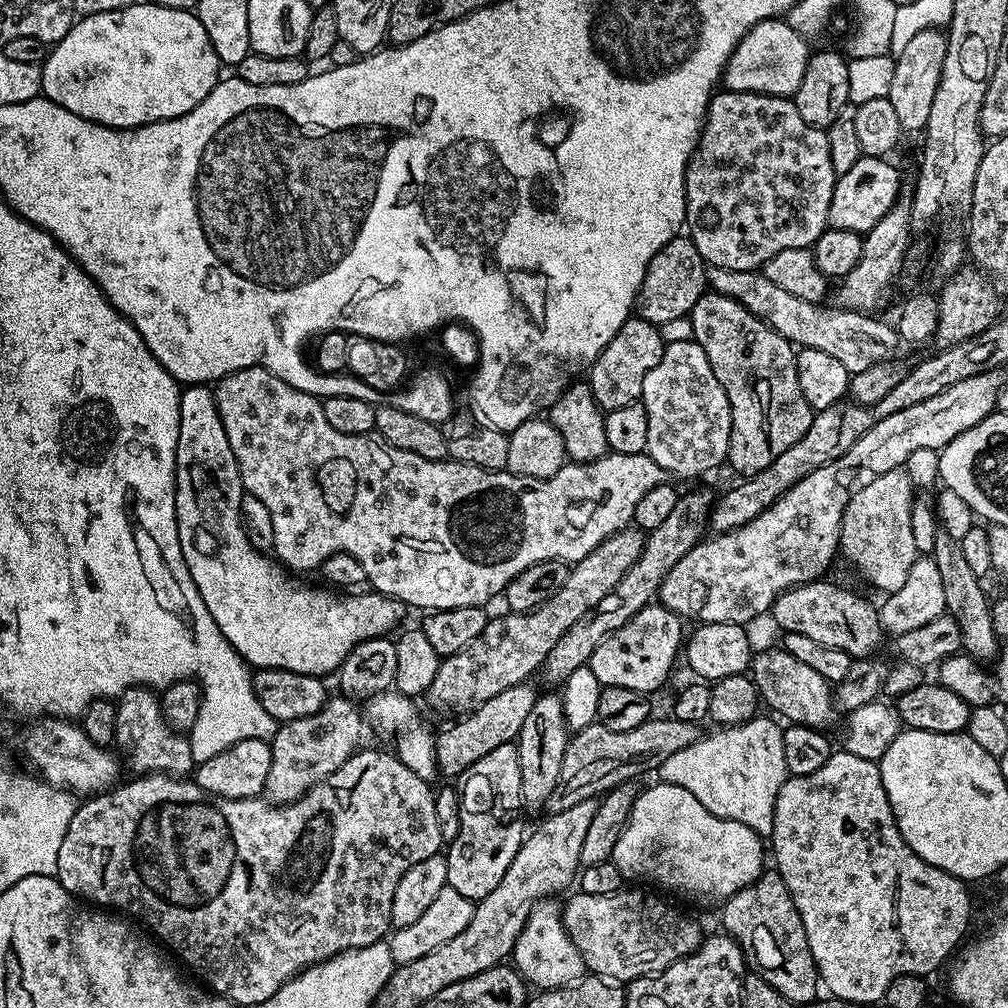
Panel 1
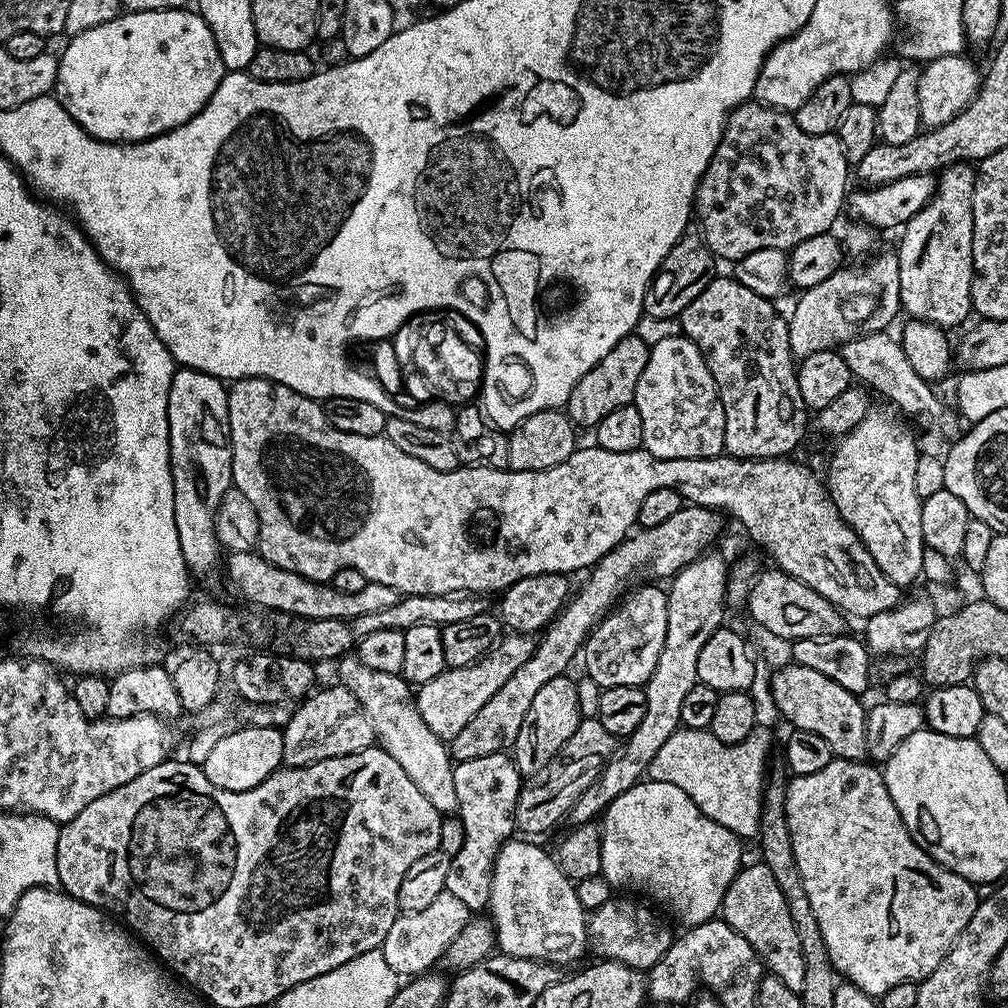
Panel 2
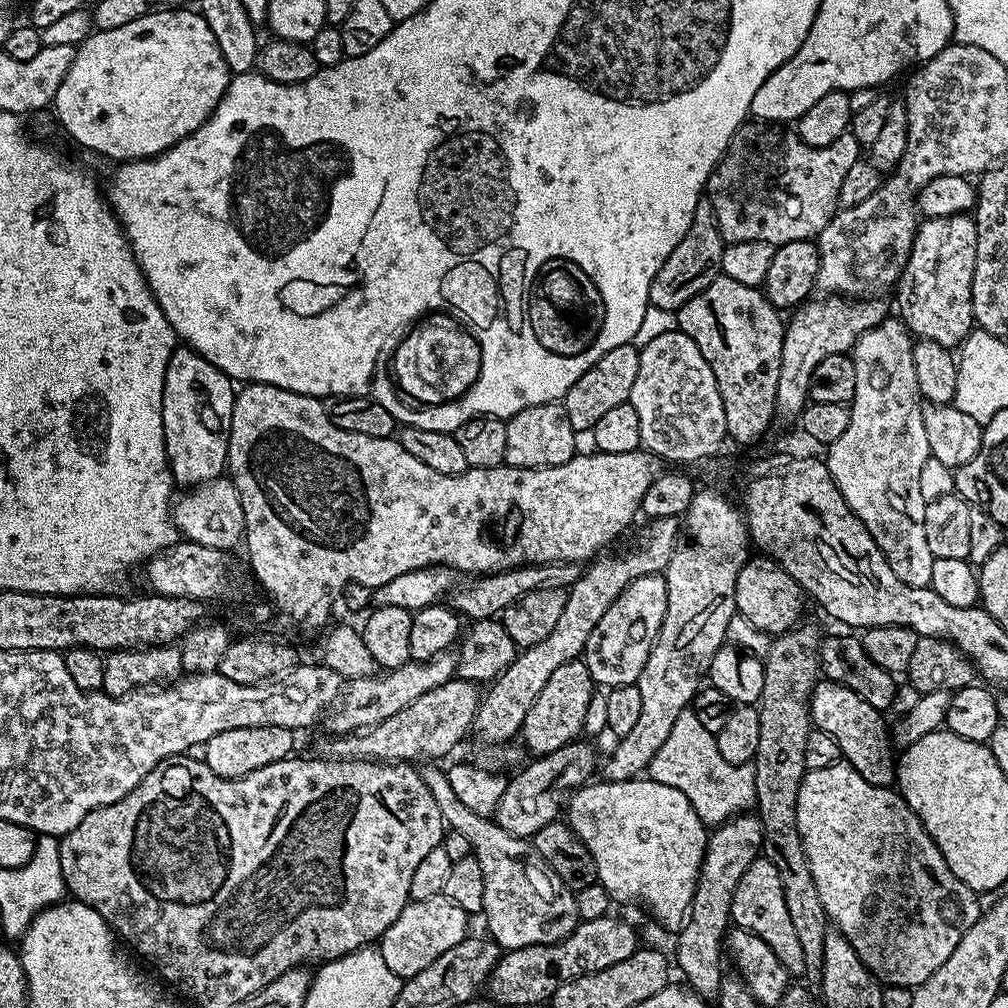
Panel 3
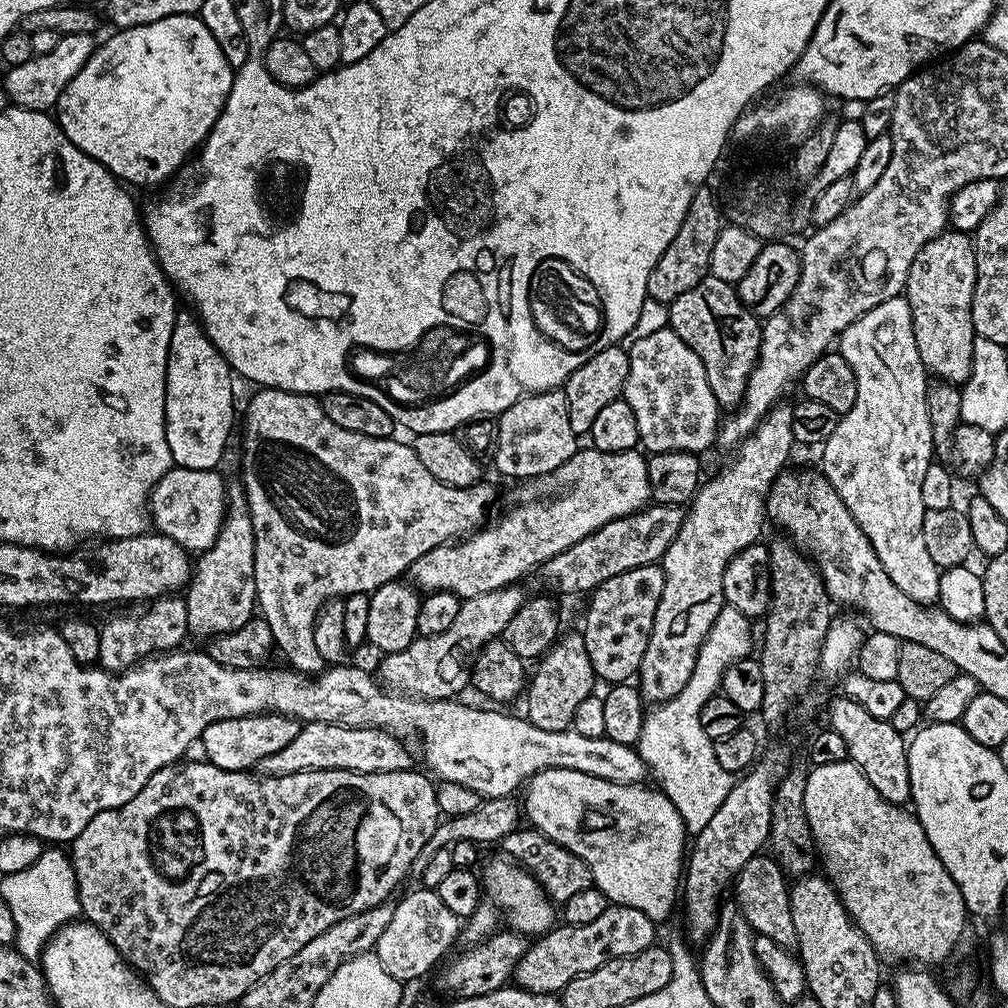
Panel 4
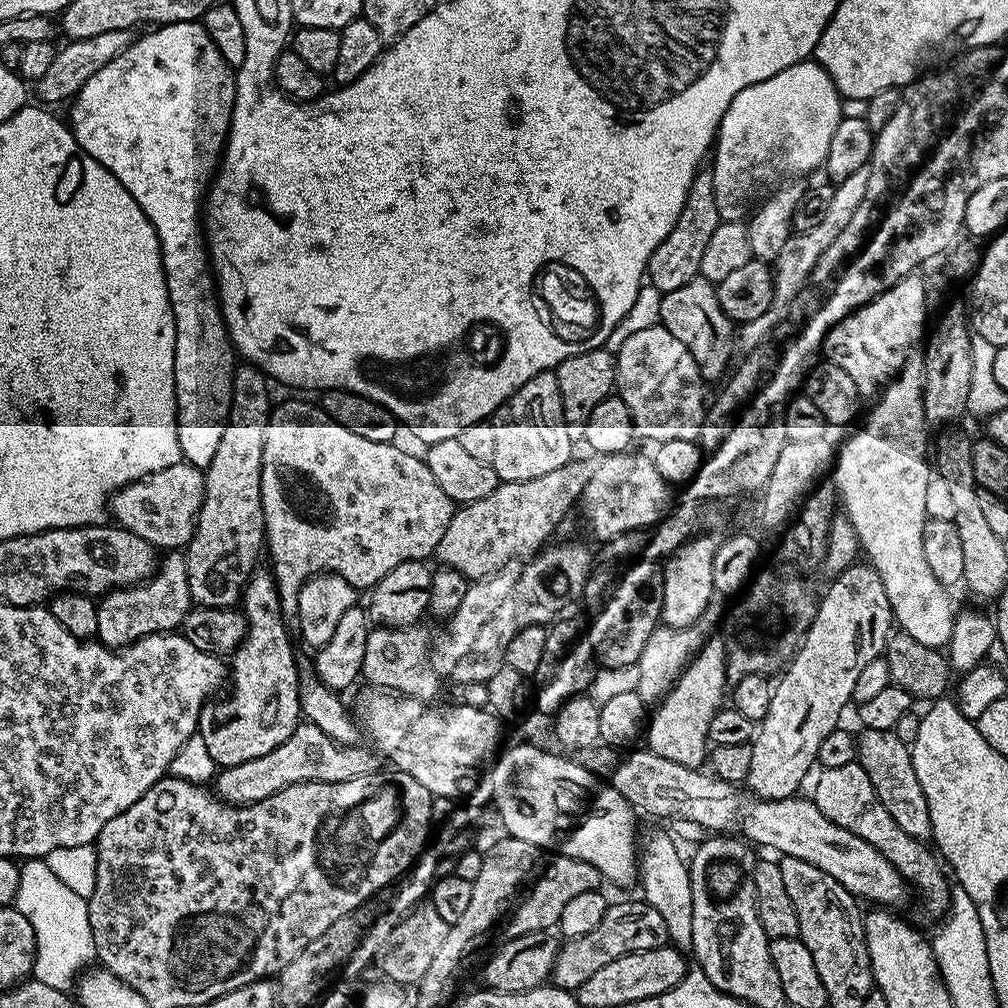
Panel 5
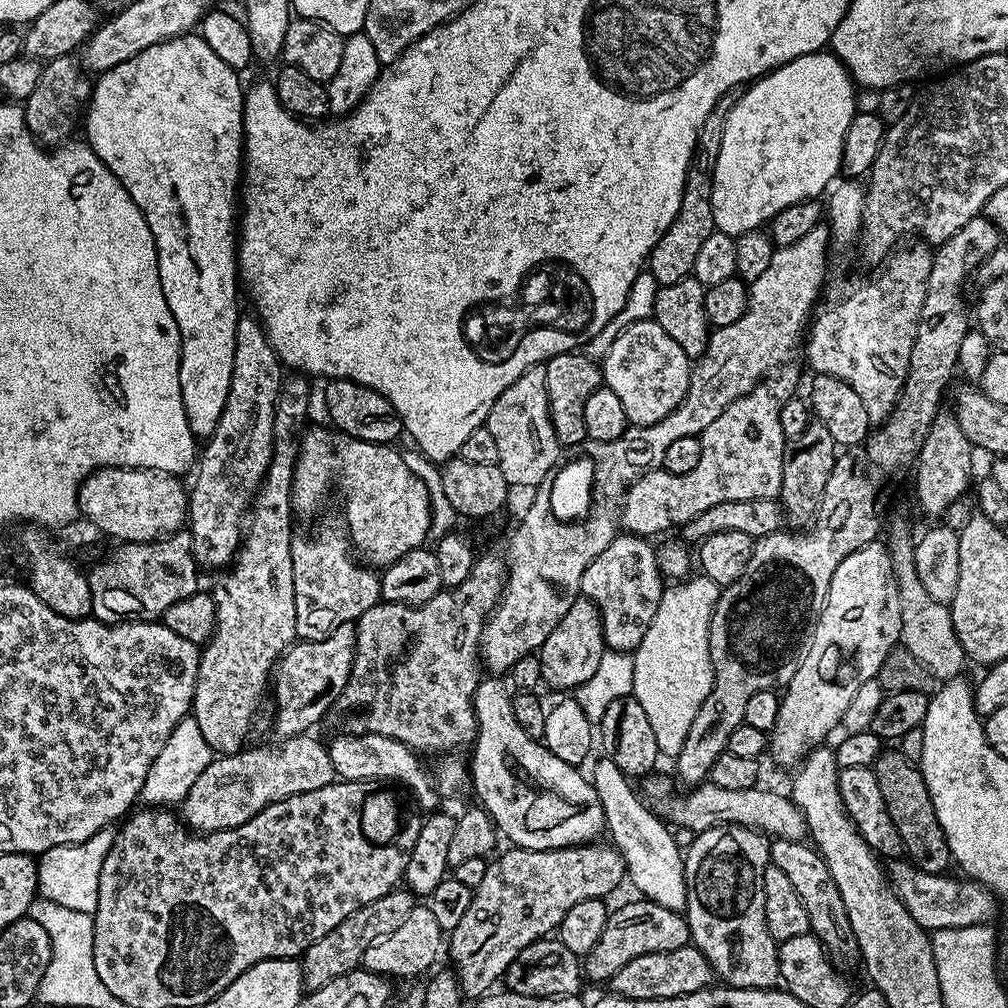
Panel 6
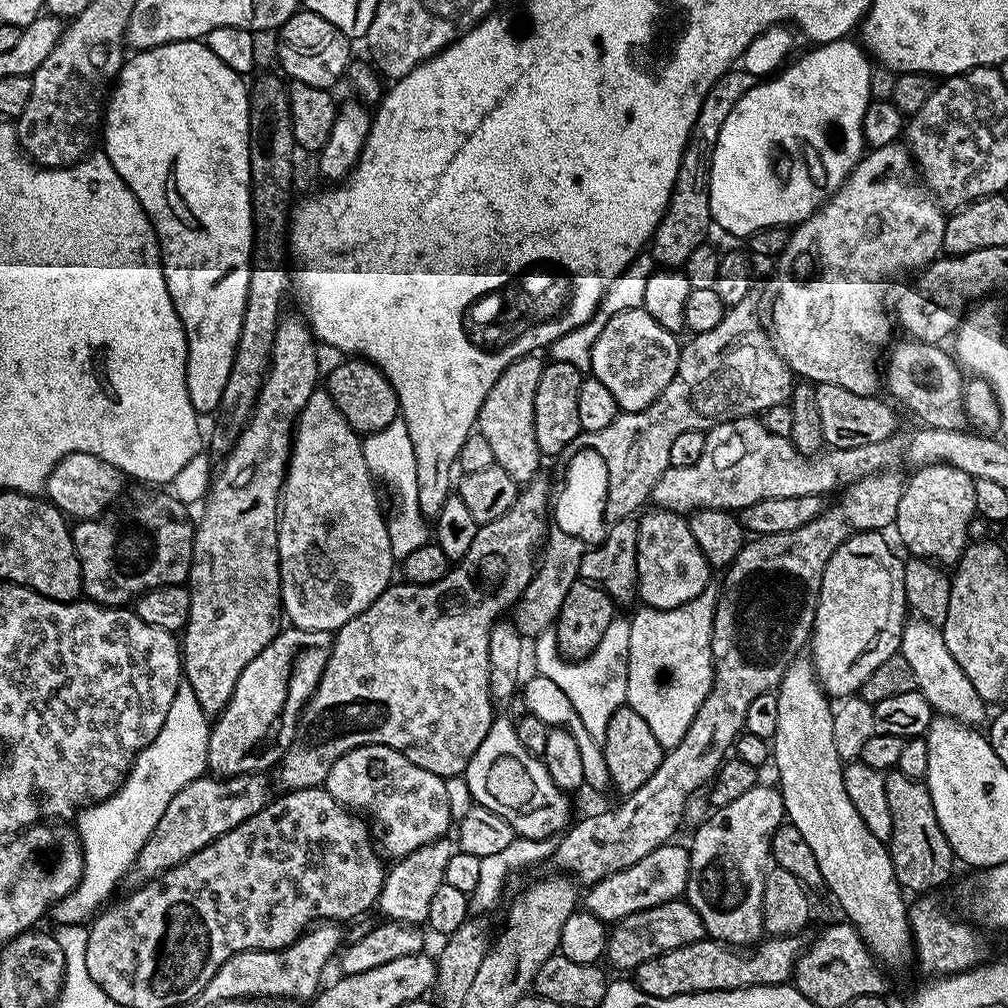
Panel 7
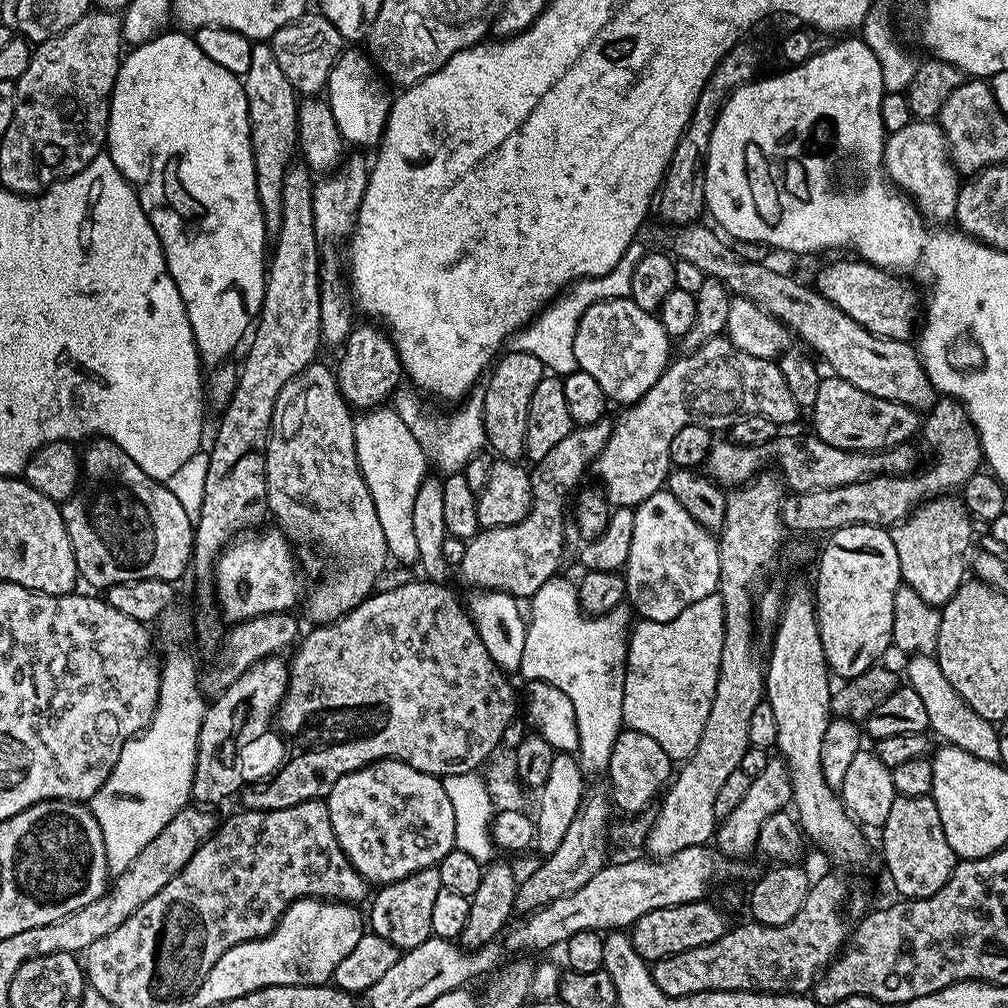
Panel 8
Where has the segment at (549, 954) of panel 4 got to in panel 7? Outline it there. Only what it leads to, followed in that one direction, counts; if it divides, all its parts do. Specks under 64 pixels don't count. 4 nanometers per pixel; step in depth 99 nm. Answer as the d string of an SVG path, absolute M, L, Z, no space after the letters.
M687 899L667 900L653 908L638 910L625 920L615 921L608 933L606 960L616 968L635 970L642 962L698 942L705 939L705 936L702 918L698 918L698 910L694 910L694 906L690 906Z

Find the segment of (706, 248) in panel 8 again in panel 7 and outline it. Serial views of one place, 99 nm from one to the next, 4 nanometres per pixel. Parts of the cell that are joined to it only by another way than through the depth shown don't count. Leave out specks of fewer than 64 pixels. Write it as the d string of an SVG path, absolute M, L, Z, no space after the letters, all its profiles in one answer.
M904 338L901 341L901 344L891 345L893 348L888 356L888 365L883 365L882 368L882 384L886 392L888 388L887 395L901 409L909 408L925 428L950 431L963 429L966 424L963 406L964 385L961 369L955 359L949 353L947 356L941 345L923 344L920 340L911 338Z

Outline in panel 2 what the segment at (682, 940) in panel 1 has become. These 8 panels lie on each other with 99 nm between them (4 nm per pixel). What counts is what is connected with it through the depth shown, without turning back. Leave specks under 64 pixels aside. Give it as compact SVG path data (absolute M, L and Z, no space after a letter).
M613 898L607 900L602 906L598 906L587 917L588 934L590 944L593 949L597 948L600 951L599 955L605 960L617 960L631 968L639 968L647 970L654 967L657 962L666 954L666 950L671 946L674 939L674 932L671 932L650 909L647 908L647 903L636 900L619 900Z

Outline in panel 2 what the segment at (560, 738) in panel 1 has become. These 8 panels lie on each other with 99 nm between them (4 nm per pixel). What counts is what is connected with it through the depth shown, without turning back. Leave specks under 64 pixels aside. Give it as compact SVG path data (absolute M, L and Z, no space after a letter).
M565 674L558 678L550 678L538 695L530 710L526 710L526 718L522 722L522 730L518 730L516 743L510 749L510 755L516 761L516 769L521 777L535 778L543 772L544 767L562 750L566 738L578 730L582 715L579 708L579 690L577 681L571 680L571 675Z

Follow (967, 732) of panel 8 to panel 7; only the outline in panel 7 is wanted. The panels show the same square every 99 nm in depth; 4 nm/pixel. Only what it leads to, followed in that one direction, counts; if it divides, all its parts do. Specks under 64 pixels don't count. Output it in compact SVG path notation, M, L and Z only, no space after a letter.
M912 618L905 623L904 633L900 639L899 655L910 662L910 670L914 670L916 686L930 702L933 713L942 716L953 716L956 720L961 720L963 724L969 726L980 726L980 723L987 721L990 712L987 712L986 701L974 690L970 678L962 674L962 666L954 662L954 654L946 650L944 633L935 624L929 620Z

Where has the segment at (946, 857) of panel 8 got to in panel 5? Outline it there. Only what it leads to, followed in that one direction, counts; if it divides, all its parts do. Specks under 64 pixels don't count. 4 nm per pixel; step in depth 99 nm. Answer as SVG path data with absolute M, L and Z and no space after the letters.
M864 728L861 733L856 742L856 760L862 770L866 770L866 778L870 778L870 786L874 786L878 802L886 806L886 814L890 814L890 818L894 818L894 822L898 822L898 826L906 830L906 834L910 834L910 838L931 841L930 806L926 806L926 794L922 794L918 774L914 774L911 747L903 744L895 731L883 732Z

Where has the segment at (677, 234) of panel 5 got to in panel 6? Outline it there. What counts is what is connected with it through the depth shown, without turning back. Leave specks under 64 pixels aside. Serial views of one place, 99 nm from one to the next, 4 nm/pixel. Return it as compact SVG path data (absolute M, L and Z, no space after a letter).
M732 88L722 98L718 98L714 110L706 114L706 122L702 122L698 130L696 145L686 170L684 193L678 206L678 214L674 222L670 222L668 229L660 235L646 261L646 271L654 274L657 285L663 286L689 279L693 275L692 267L698 258L698 250L702 250L702 242L706 242L706 238L710 238L716 231L712 205L712 171L718 162L718 154L722 154L722 134L726 130L728 115L730 110L734 110L741 95L740 88Z

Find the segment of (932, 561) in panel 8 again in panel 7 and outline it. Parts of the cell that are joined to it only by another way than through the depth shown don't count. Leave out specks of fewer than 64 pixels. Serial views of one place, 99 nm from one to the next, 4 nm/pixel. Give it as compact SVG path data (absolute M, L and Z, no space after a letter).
M932 464L915 469L907 477L902 494L902 502L898 502L898 514L894 525L894 532L900 535L900 540L904 543L904 548L912 558L931 560L940 566L952 566L959 560L965 548L970 543L968 537L968 527L976 516L974 506L974 479L960 470L957 466L948 464Z

